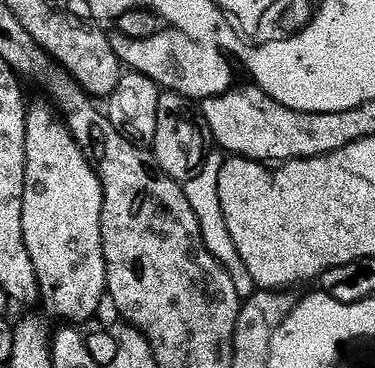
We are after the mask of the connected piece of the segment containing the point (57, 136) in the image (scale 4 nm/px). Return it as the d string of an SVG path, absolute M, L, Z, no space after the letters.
M27 105L24 113L26 138L24 139L24 189L22 190L22 238L34 262L34 274L40 287L39 303L52 316L61 316L64 322L92 320L98 310L98 302L106 294L106 262L102 254L102 186L90 162L74 142L70 130L58 118L53 105Z

